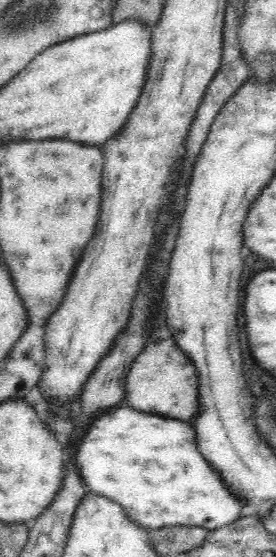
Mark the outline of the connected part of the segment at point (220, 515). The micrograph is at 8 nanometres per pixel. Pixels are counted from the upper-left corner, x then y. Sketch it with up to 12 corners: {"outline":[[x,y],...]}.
{"outline":[[32,407],[90,492],[149,531],[213,531],[242,501],[189,422]]}

